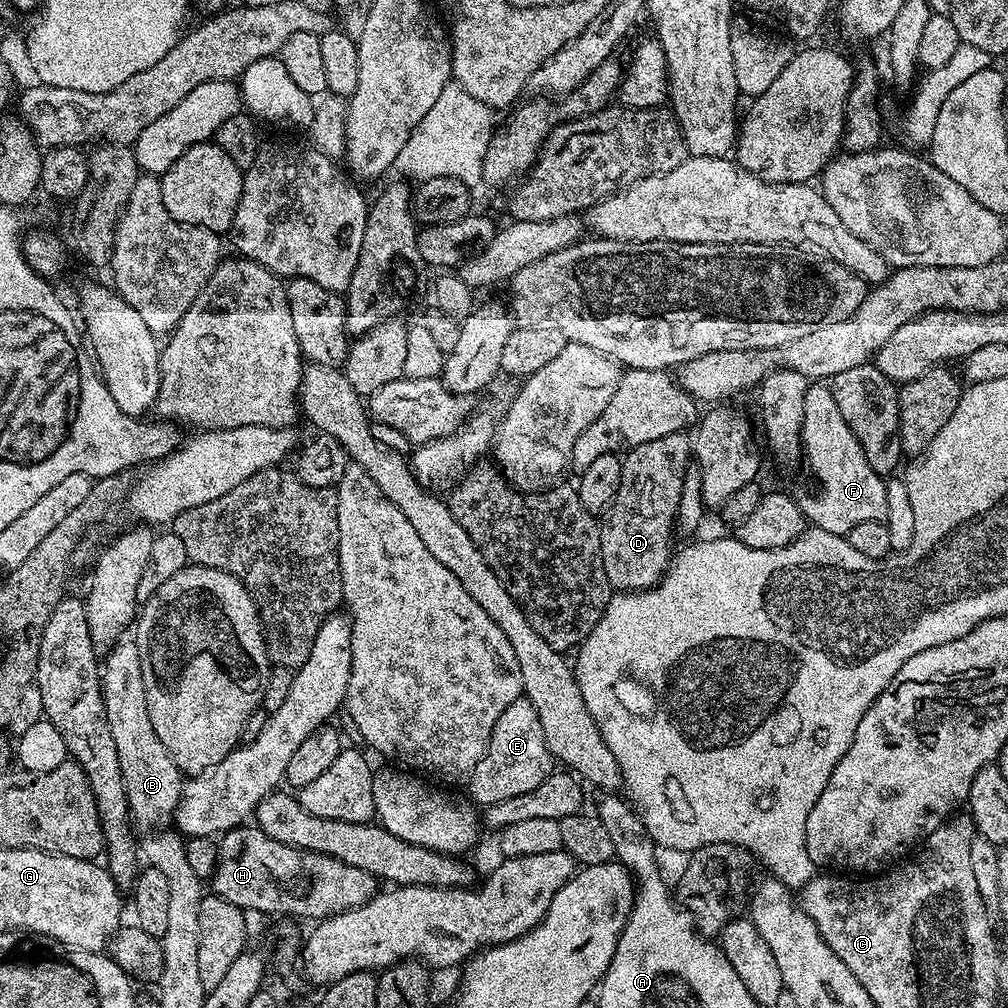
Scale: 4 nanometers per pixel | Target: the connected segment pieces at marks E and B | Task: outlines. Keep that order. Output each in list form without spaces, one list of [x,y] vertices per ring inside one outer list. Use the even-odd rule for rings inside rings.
[[[518,698],[496,719],[483,756],[466,777],[468,792],[477,805],[501,804],[503,800],[515,800],[541,784],[553,768],[554,758],[548,752],[536,711],[529,700]]]
[[[121,639],[119,642],[113,643],[111,647],[107,649],[108,657],[103,657],[102,667],[100,668],[100,691],[104,694],[104,709],[106,710],[106,722],[110,726],[110,738],[114,738],[114,750],[118,750],[118,762],[120,763],[120,769],[122,770],[122,778],[124,779],[124,785],[126,786],[126,794],[128,795],[128,810],[129,813],[137,825],[140,824],[144,828],[152,828],[158,824],[164,824],[173,819],[174,811],[177,801],[180,800],[180,789],[182,787],[182,773],[176,764],[172,760],[172,756],[166,750],[166,746],[162,746],[162,742],[156,734],[154,734],[154,728],[150,726],[149,714],[146,710],[146,702],[144,701],[144,687],[142,686],[142,666],[138,662],[138,650],[135,643],[131,639]]]

